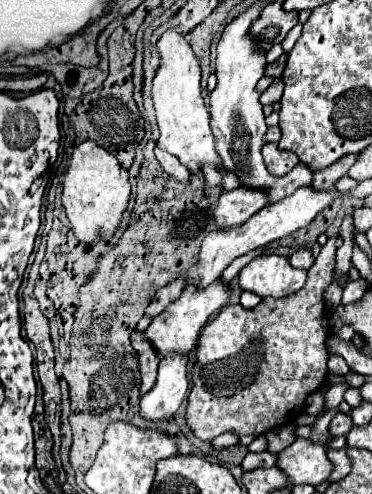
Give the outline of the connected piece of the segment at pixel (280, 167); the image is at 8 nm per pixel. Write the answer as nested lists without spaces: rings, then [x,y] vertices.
[[[265,143],[263,145],[263,159],[265,159],[267,171],[271,175],[277,175],[277,177],[287,175],[299,163],[297,155],[293,155],[291,151],[281,151],[277,147],[277,143]]]

